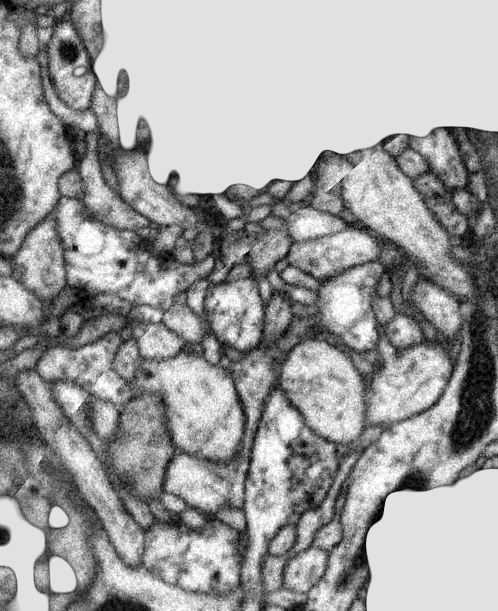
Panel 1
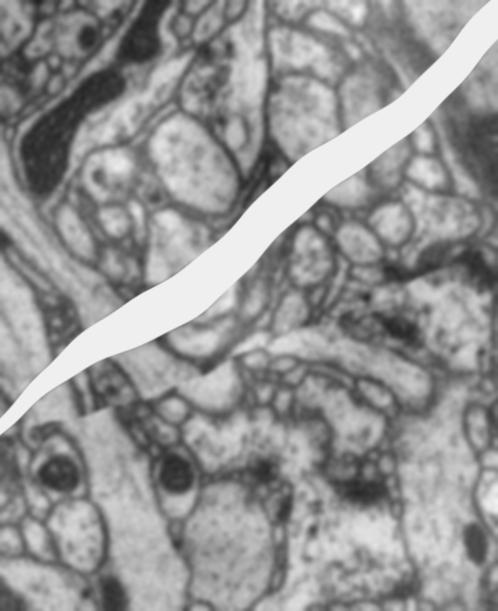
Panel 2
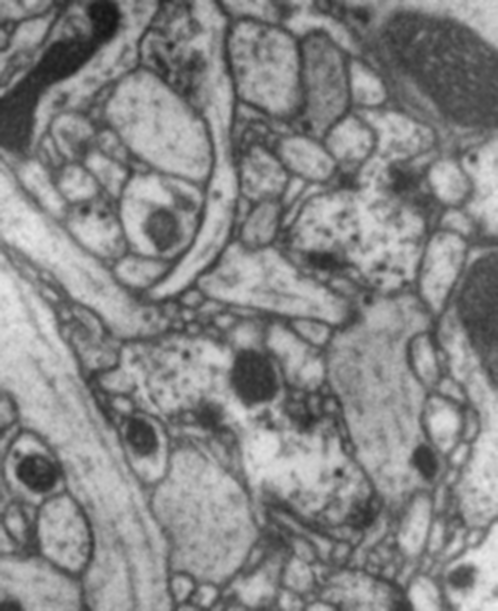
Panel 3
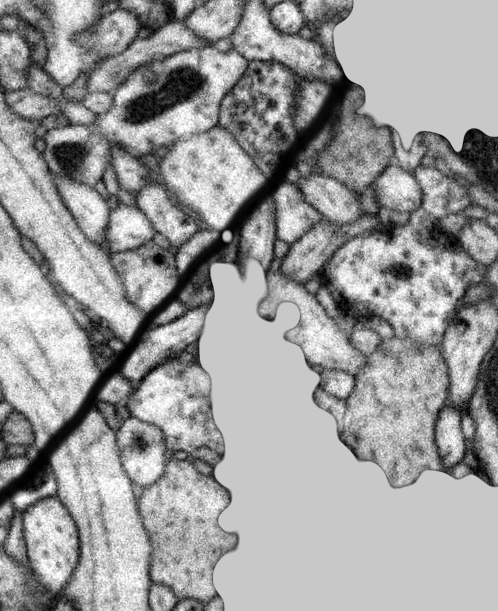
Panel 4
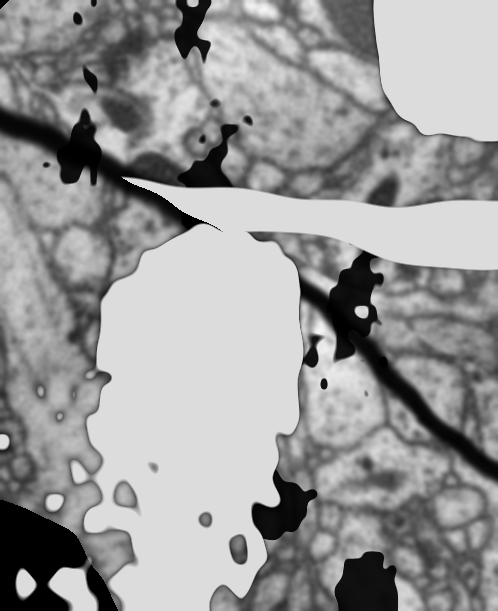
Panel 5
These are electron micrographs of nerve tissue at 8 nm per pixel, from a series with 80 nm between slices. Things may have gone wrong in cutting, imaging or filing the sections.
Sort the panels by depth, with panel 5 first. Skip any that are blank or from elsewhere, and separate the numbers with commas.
5, 4, 3, 2, 1

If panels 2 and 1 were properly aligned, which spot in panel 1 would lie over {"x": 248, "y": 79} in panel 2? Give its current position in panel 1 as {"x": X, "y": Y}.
{"x": 269, "y": 470}

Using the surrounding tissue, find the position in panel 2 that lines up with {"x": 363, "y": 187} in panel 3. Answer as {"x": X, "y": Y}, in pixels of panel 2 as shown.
{"x": 404, "y": 270}

